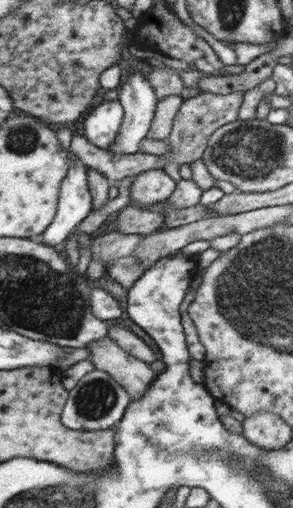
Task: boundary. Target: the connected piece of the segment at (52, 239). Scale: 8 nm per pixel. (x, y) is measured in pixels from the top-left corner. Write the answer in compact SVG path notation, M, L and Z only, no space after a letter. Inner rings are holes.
M75 157L68 169L68 177L63 181L59 197L59 211L50 229L42 235L42 243L61 248L62 243L70 231L90 213L90 195L87 185L87 173L84 173L84 164Z

